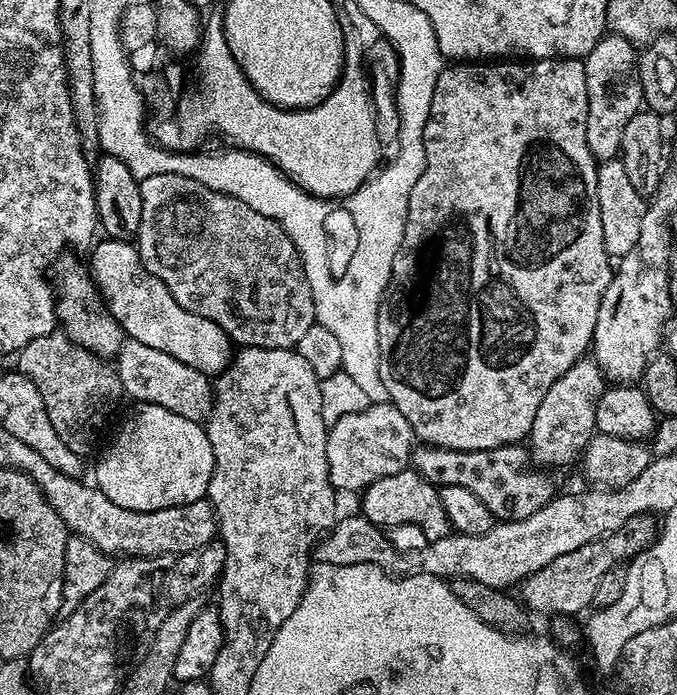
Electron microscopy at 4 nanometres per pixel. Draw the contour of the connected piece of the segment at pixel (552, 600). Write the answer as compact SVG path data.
M651 515L630 518L616 532L603 536L600 540L586 542L586 546L578 546L578 550L570 550L570 554L562 554L562 558L554 558L550 566L542 566L534 574L530 574L518 588L518 596L529 613L541 612L547 618L572 618L575 612L583 610L596 599L596 591L604 575L613 571L616 564L623 565L631 561L633 556L645 552L658 535L658 524Z

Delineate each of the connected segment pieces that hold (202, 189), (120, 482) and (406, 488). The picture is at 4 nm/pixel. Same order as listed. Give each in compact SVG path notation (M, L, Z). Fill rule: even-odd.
M154 174L145 176L140 180L140 193L142 194L142 220L138 222L138 234L134 241L136 250L140 254L140 261L170 290L174 302L190 314L202 314L202 318L210 318L229 336L233 342L249 348L295 348L296 343L310 330L310 326L316 323L316 311L314 310L314 298L308 285L308 279L304 273L304 264L300 260L300 252L294 246L292 239L284 233L284 227L266 214L258 214L258 210L250 210L246 202L242 202L233 196L227 196L221 192L212 192L206 186L194 182L194 178L186 178L178 174Z
M137 403L135 407L128 421L121 426L120 433L113 438L112 445L101 454L96 464L96 487L106 494L106 498L110 498L110 502L118 502L118 506L126 506L126 510L139 512L162 510L205 499L214 474L214 450L210 446L207 427L199 420L182 418L182 414L174 414L174 410L166 410L162 406Z
M405 470L376 480L369 488L363 489L363 496L362 515L379 528L393 530L392 528L398 527L399 524L409 524L410 527L417 528L428 542L448 536L450 525L446 510L442 510L440 488L429 480L422 479L414 470Z

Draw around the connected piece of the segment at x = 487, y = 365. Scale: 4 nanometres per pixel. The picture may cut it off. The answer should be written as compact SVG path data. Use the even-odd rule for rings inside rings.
M580 58L456 62L440 71L424 127L424 169L408 195L402 242L392 263L392 277L378 314L382 386L386 386L390 403L402 410L406 422L410 422L417 441L462 452L521 443L529 435L538 406L542 398L546 398L546 390L550 390L574 362L585 359L598 322L598 310L614 271L613 265L608 265L610 257L602 242L602 214L598 210L596 189L598 161L590 154L586 142L587 113L586 70Z

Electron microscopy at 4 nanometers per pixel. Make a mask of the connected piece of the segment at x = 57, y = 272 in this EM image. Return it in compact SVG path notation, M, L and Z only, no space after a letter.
M64 254L59 257L54 268L54 295L56 297L56 319L59 327L78 346L90 350L95 356L111 361L120 353L125 334L120 323L112 316L112 311L104 305L91 271L84 268L74 257Z

